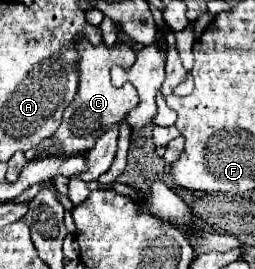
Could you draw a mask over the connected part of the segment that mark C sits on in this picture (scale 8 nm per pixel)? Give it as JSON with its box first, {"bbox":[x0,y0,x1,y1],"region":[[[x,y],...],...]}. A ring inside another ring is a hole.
{"bbox":[55,38,139,154],"region":[[[79,38],[77,40],[77,52],[79,52],[79,62],[77,62],[77,72],[79,72],[79,88],[75,94],[75,100],[65,108],[63,122],[59,130],[55,132],[55,140],[61,142],[63,150],[67,154],[81,152],[87,148],[95,146],[95,140],[115,124],[115,120],[123,120],[131,108],[139,104],[139,96],[135,92],[135,86],[121,86],[115,88],[109,82],[109,70],[115,64],[133,64],[135,62],[135,50],[129,44],[115,44],[115,46],[105,46],[103,42],[99,46],[93,46],[89,40]]]}

